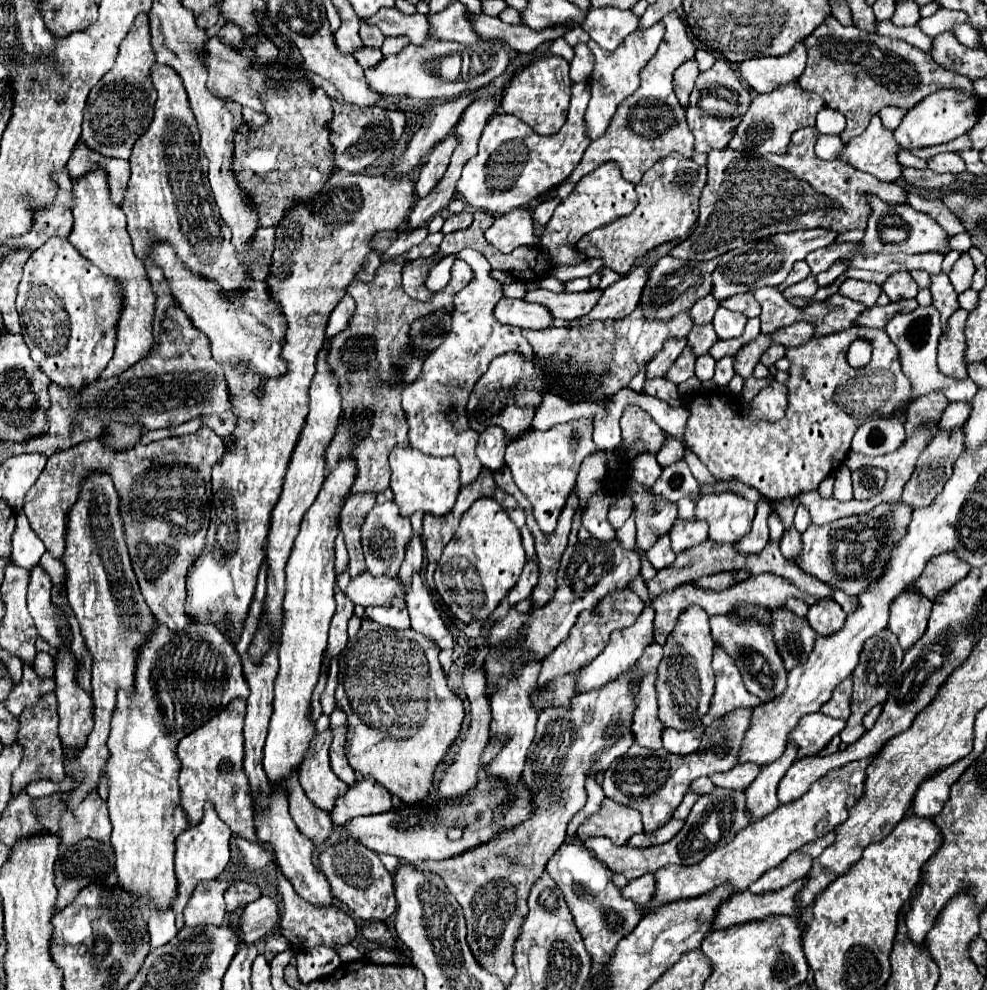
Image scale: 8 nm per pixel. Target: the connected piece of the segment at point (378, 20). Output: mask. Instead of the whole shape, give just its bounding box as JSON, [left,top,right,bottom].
[362,9,428,45]

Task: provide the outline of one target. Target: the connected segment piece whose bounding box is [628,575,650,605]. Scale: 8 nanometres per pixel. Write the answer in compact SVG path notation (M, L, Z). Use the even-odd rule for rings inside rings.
M642 575L634 577L634 579L628 583L628 587L630 587L630 589L634 589L634 593L638 593L638 597L640 597L640 599L642 599L646 605L650 605L650 601L646 599L646 597L648 597L648 593L646 593L646 585L644 585Z

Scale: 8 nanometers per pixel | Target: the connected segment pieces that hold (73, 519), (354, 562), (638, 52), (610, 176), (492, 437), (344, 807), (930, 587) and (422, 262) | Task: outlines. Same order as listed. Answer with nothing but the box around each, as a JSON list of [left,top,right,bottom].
[[62,473,154,805],[340,493,376,577],[586,21,664,139],[540,163,638,266],[476,425,506,471],[330,777,390,827],[910,553,970,601],[402,259,432,301]]

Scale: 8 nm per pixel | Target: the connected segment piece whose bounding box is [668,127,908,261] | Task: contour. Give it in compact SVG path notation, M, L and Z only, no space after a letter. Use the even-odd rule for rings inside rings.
M816 127L798 129L792 135L788 145L788 153L784 155L762 155L750 157L748 153L736 151L710 151L708 153L708 181L702 189L700 197L700 217L696 229L690 233L688 239L678 243L670 249L670 257L678 257L682 261L710 261L730 249L742 247L746 241L762 239L774 233L788 233L798 229L830 229L836 233L846 233L852 229L864 229L870 217L870 203L866 201L868 195L876 195L886 203L906 203L908 193L902 185L896 183L880 183L872 175L852 169L840 161L824 161L818 159L814 153L814 145L820 133Z

